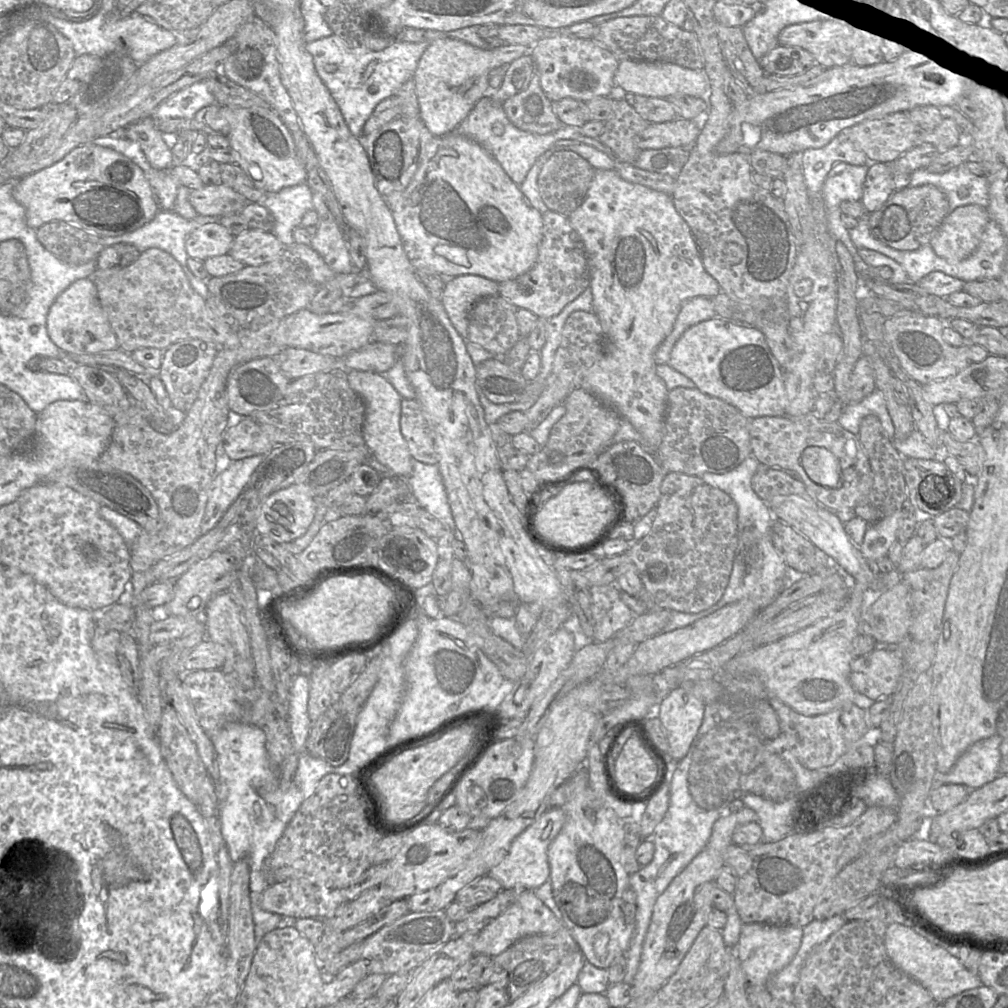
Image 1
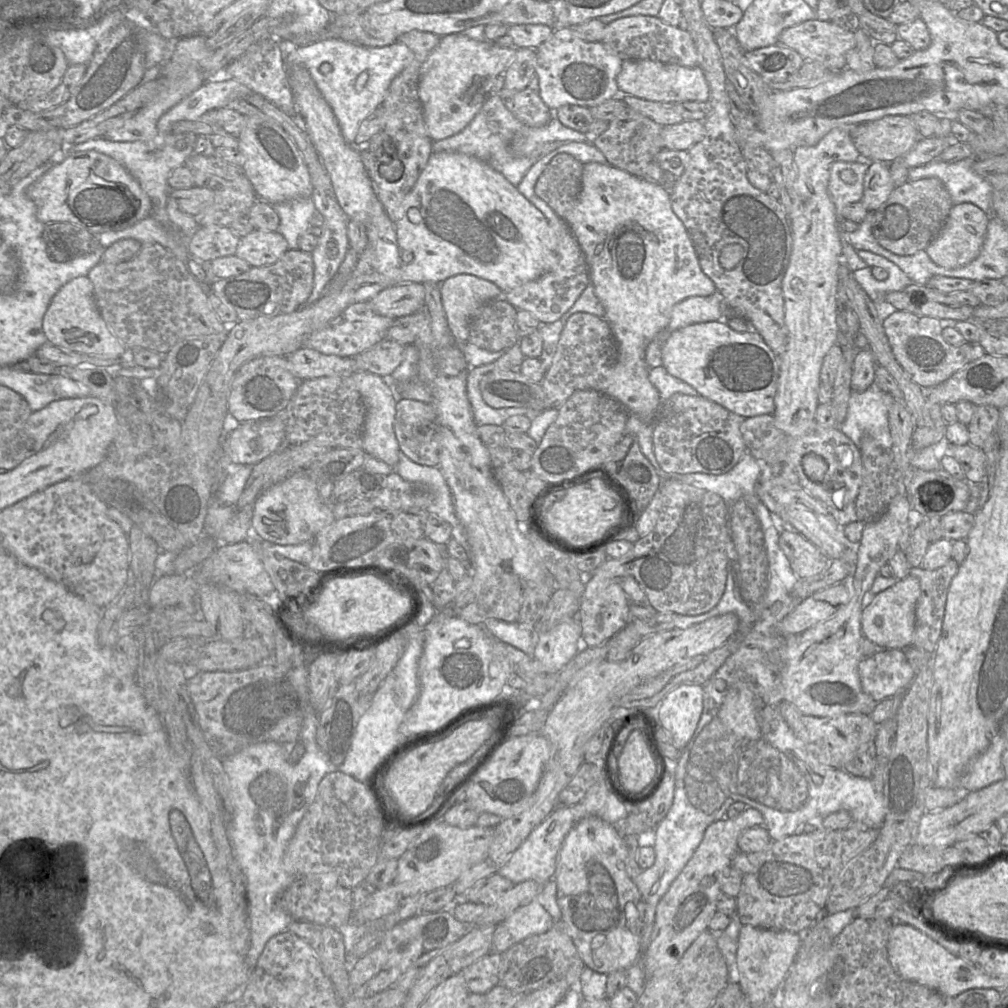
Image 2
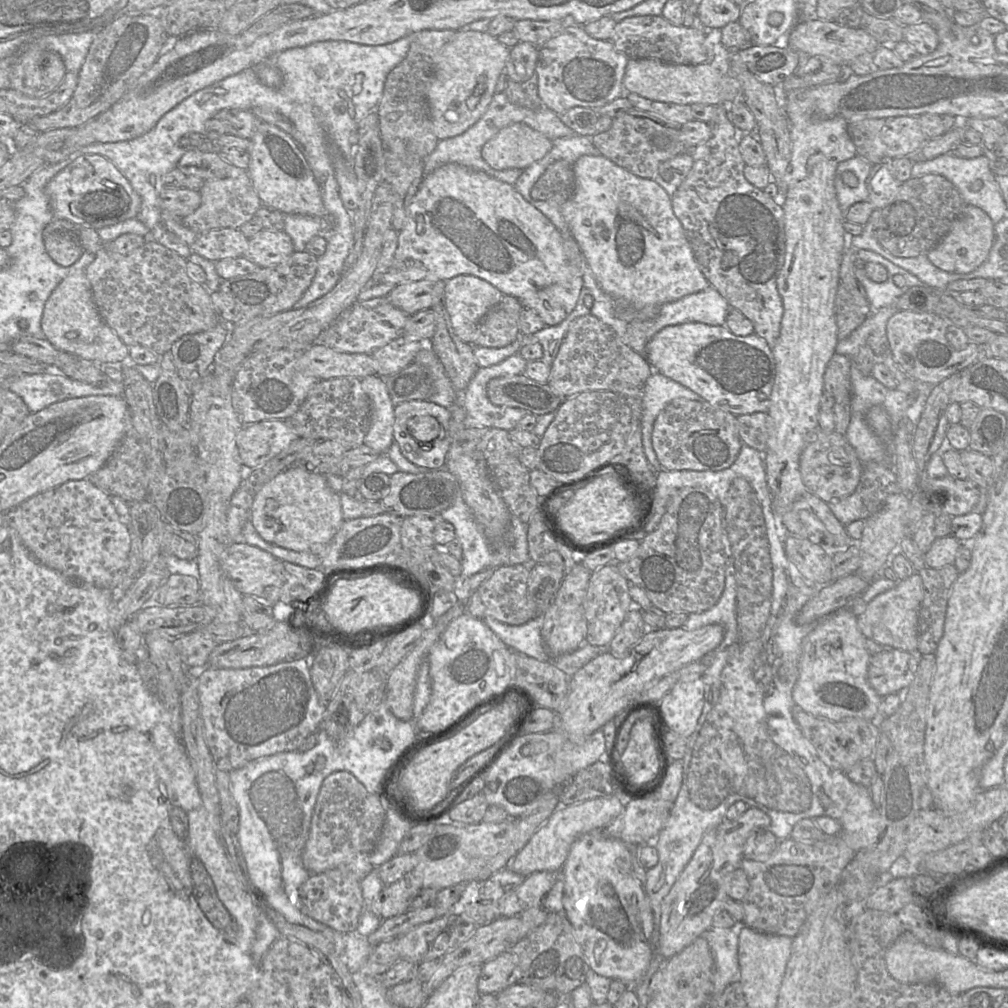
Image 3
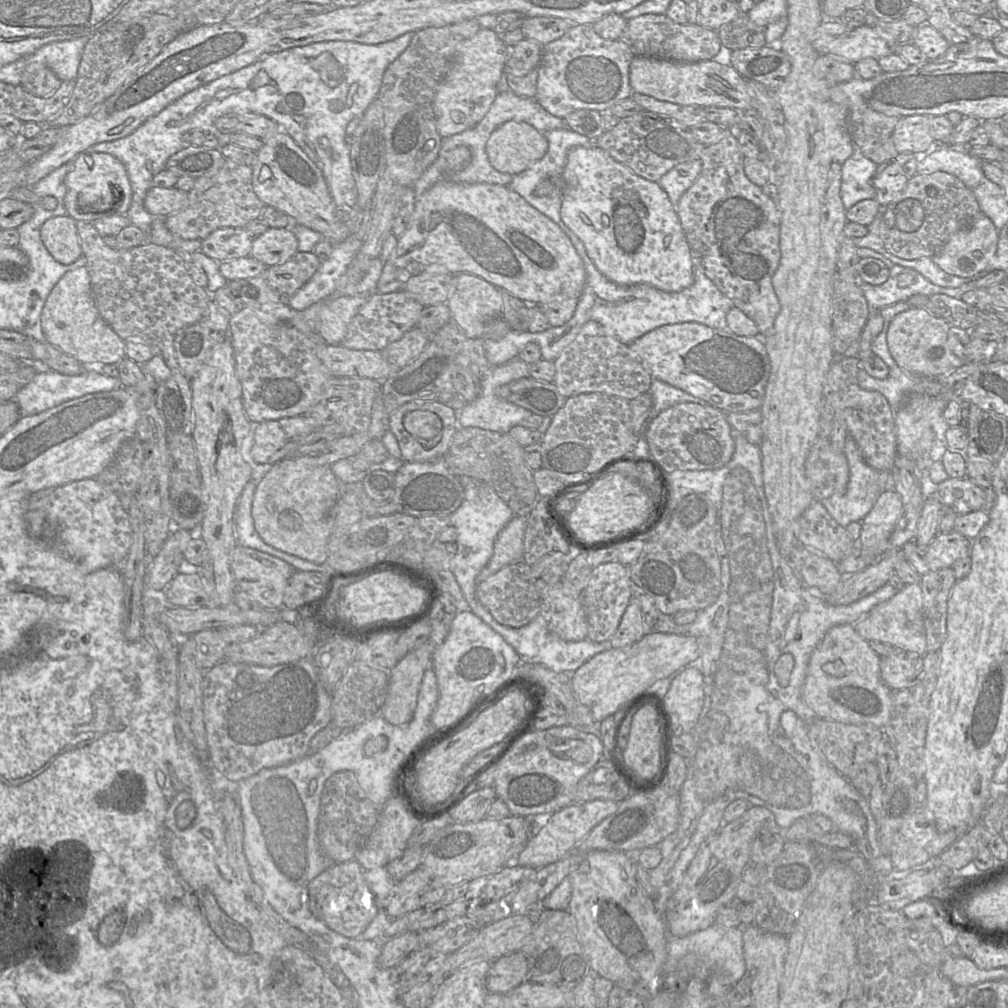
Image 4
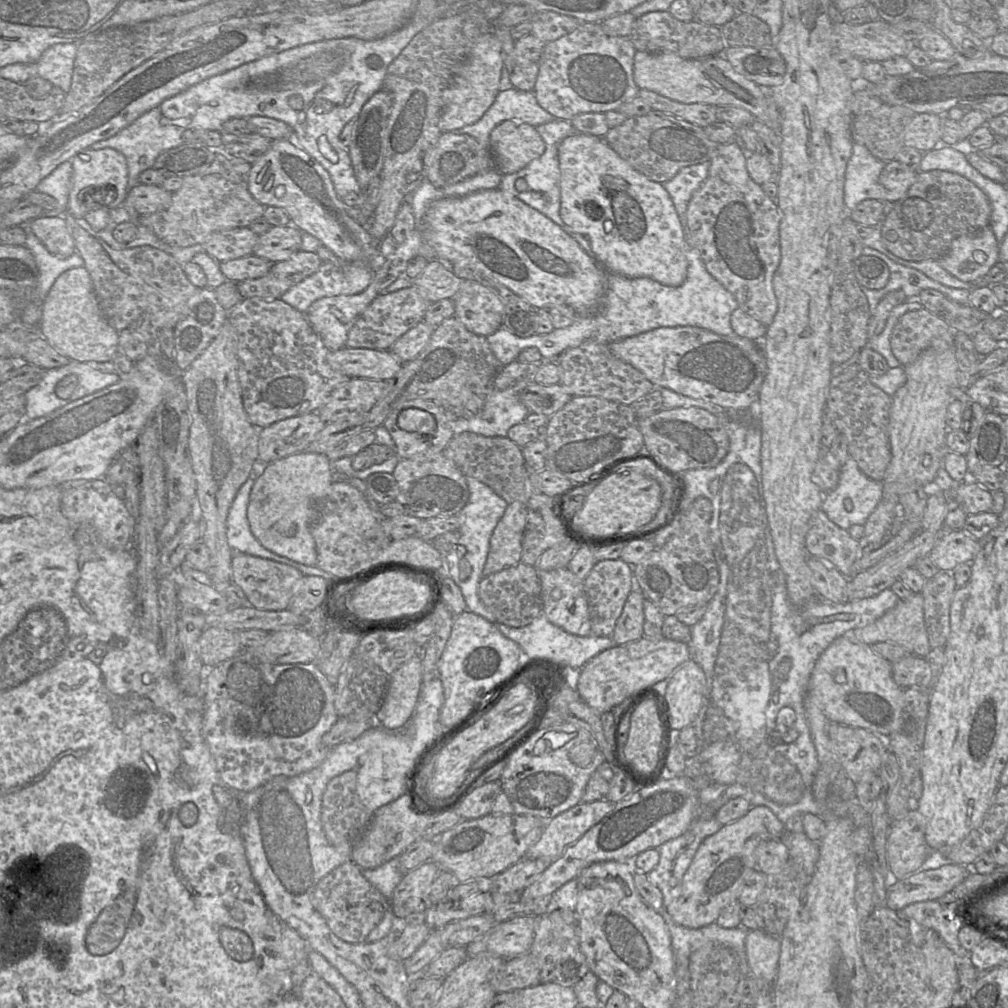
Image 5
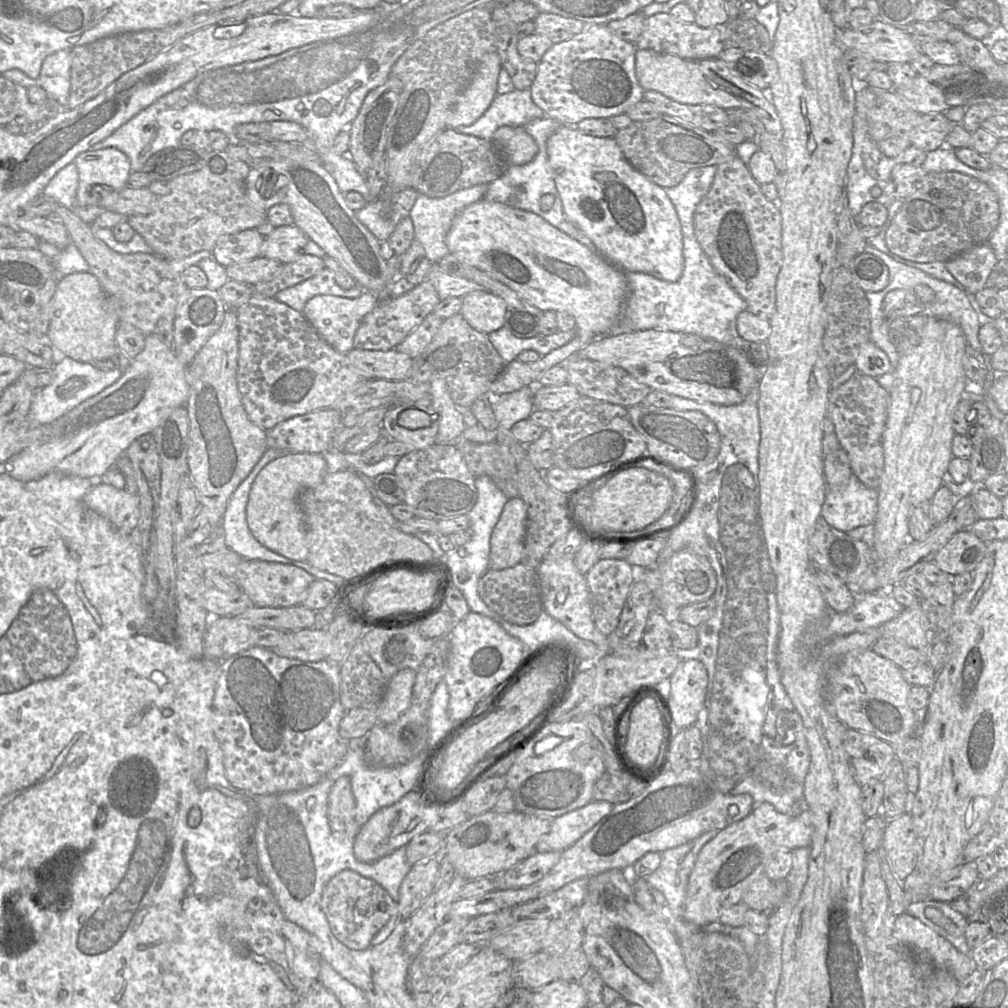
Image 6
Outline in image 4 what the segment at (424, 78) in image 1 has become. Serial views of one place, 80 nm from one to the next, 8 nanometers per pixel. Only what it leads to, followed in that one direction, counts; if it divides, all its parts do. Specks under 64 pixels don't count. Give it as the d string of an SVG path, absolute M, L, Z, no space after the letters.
M480 29L473 37L458 45L449 70L437 86L434 97L436 129L442 138L459 134L483 119L499 93L498 83L505 72L509 50L502 36L494 29Z

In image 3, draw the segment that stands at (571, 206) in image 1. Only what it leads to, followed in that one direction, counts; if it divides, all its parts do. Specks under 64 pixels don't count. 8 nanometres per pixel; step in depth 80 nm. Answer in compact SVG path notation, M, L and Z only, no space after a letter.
M558 160L548 166L531 189L531 197L538 201L554 202L562 206L573 194L575 178L573 166Z

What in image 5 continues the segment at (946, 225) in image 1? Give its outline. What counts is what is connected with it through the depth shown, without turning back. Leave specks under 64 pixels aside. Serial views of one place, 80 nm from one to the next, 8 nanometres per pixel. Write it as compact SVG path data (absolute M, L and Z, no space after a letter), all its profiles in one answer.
M990 224L974 234L962 235L954 239L949 250L938 260L948 273L969 283L983 283L990 269L999 261L999 243Z

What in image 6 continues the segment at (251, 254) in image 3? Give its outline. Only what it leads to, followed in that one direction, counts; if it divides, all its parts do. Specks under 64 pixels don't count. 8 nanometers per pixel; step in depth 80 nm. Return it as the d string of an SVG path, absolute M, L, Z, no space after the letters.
M280 226L265 237L260 256L274 259L281 264L295 261L304 254L309 238L297 226Z

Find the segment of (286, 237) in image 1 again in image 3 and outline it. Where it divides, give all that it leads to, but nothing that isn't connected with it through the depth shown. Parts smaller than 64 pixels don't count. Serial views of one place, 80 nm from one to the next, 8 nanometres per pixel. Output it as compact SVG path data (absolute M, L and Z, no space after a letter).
M287 214L284 217L284 231L291 237L294 251L306 251L306 245L314 236L322 236L323 219L301 214Z

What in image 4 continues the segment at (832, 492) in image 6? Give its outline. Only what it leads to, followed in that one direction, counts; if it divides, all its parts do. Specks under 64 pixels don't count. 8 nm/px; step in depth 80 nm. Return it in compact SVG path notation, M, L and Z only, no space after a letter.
M848 433L844 453L846 455L849 467L849 481L844 494L834 494L821 500L823 506L829 514L844 528L852 522L862 522L870 513L877 499L886 490L892 490L893 477L892 472L879 471L869 466L858 448L854 438Z

